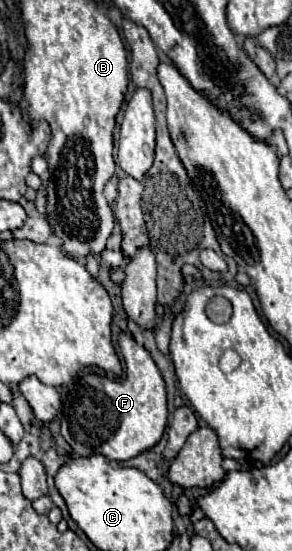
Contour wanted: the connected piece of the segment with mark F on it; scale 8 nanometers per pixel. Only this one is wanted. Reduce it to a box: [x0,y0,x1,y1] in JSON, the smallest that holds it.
[62,334,167,462]

